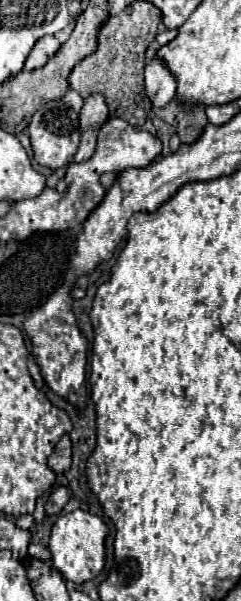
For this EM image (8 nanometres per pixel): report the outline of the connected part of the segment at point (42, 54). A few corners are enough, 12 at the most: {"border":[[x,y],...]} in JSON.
{"border":[[53,35],[41,37],[25,69],[43,67],[61,47]]}

